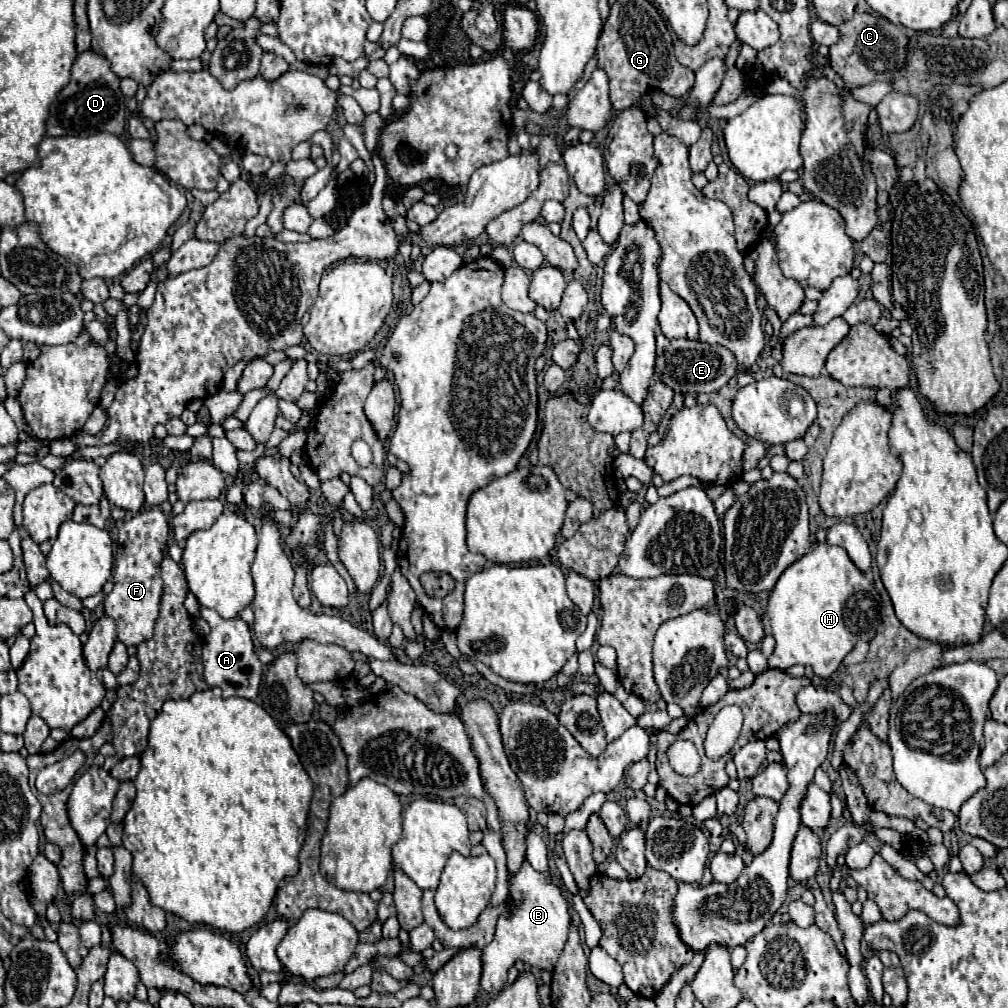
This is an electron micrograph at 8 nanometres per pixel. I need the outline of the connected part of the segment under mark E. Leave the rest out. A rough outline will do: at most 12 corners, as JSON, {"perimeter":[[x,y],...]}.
{"perimeter":[[672,339],[656,377],[678,393],[712,393],[738,371],[732,351]]}

